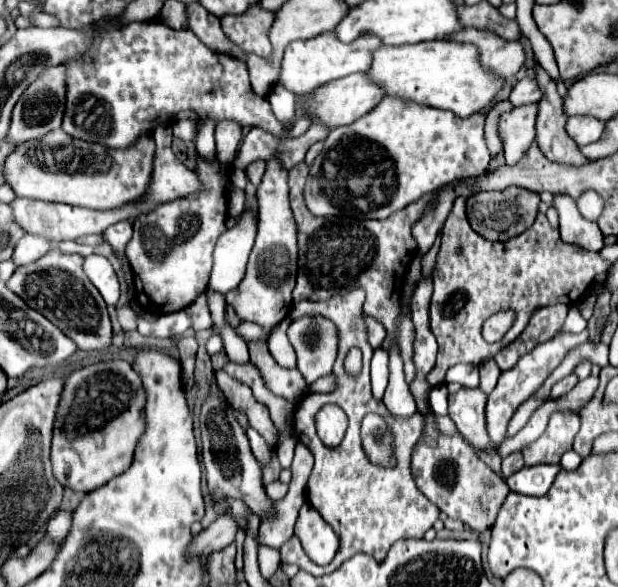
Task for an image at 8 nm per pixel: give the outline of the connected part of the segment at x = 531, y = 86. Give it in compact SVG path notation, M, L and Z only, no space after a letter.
M522 78L512 94L510 94L510 102L514 106L524 106L524 104L532 104L532 102L540 102L542 98L542 90L538 88L538 80L536 78Z

